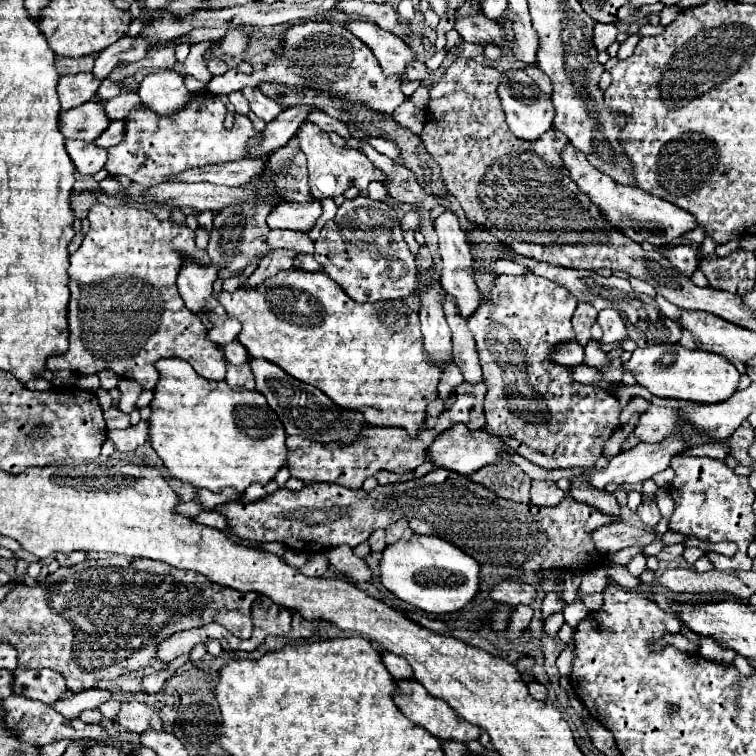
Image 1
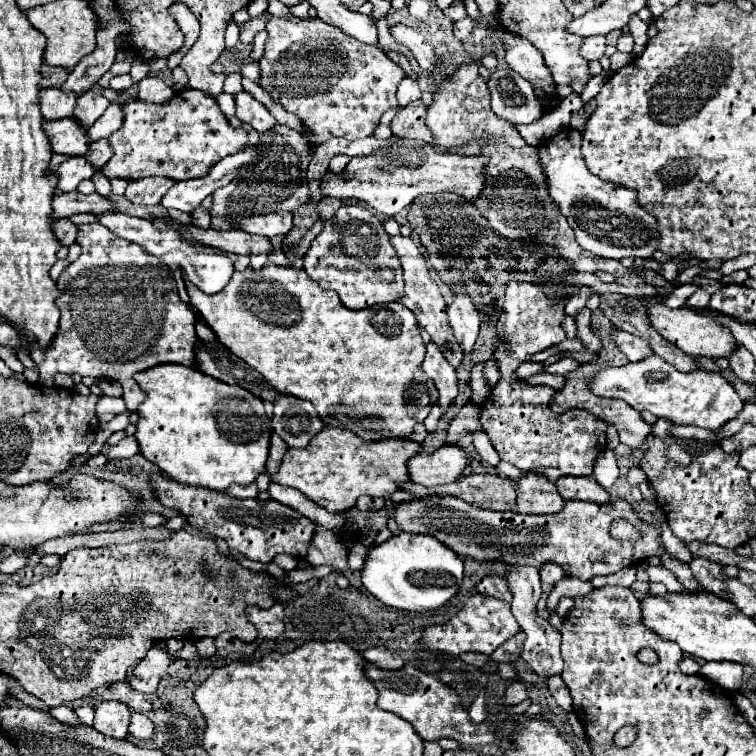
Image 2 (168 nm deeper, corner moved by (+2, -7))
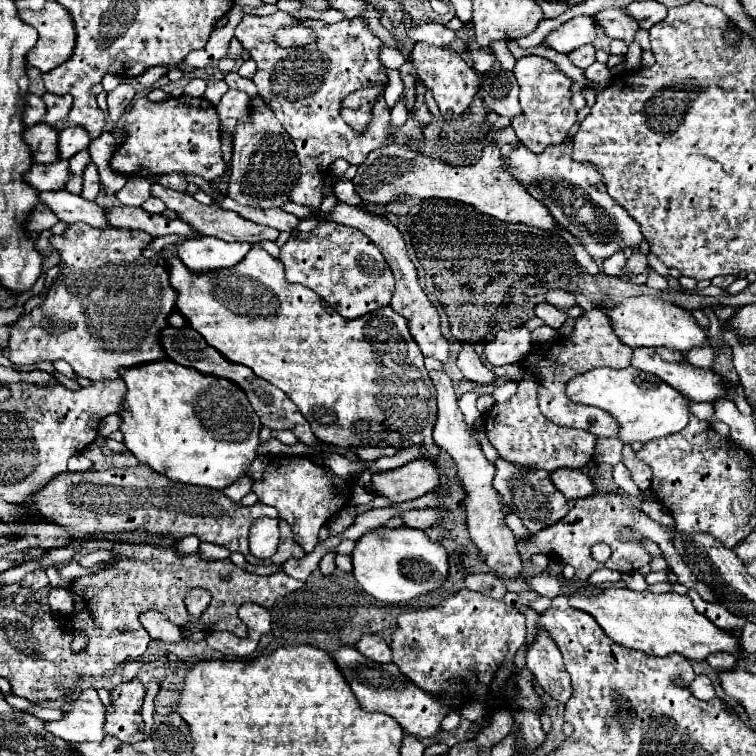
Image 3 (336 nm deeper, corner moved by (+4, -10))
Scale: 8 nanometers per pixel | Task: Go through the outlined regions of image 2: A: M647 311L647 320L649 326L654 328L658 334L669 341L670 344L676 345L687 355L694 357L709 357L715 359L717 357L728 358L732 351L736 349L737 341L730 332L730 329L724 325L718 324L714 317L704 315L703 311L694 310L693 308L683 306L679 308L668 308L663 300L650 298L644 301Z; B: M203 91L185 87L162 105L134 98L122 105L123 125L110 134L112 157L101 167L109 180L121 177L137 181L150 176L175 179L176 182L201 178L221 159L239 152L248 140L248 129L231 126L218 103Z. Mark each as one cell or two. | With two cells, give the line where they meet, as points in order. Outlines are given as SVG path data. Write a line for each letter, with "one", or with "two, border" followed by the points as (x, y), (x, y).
A: one
B: one

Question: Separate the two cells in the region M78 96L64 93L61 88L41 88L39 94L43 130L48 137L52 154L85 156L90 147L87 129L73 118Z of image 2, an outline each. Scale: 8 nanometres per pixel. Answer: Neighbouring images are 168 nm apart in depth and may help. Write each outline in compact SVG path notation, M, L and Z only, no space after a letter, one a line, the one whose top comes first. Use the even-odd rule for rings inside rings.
M41 88L39 94L40 112L45 121L73 118L78 96L64 93L61 88Z
M74 118L44 120L42 127L48 137L52 154L85 156L90 147L87 129L83 129Z

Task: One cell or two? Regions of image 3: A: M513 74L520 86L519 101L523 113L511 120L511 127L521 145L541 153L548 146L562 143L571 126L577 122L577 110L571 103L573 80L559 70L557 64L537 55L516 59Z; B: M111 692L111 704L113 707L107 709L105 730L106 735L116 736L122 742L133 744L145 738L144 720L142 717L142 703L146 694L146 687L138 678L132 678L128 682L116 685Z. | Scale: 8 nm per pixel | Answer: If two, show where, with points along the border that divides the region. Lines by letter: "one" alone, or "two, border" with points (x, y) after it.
A: one
B: one

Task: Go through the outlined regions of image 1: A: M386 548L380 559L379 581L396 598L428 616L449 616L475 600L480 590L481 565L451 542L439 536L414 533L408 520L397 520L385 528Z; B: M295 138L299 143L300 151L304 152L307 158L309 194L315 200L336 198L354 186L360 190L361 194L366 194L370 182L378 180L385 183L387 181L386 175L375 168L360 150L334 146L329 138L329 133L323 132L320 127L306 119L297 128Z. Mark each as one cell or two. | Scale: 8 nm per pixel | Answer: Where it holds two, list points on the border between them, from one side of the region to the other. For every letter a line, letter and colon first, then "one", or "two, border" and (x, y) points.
A: two, border (415, 534), (409, 540), (400, 539), (386, 545)
B: one

